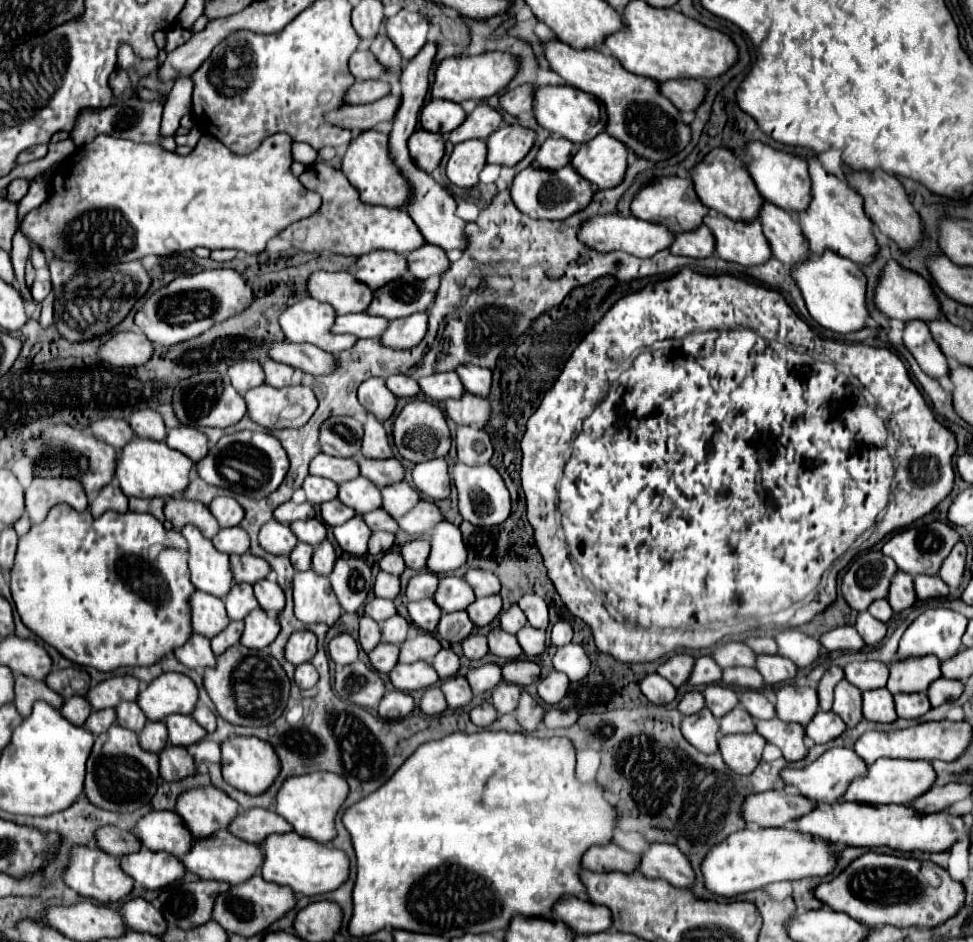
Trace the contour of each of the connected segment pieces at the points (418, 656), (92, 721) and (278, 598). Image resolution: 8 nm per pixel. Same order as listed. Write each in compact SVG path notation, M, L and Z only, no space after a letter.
M419 633L413 639L407 639L401 647L399 663L415 663L415 661L427 661L431 663L433 657L439 653L441 643L429 635L429 633Z
M103 709L103 711L93 711L89 715L89 721L83 725L87 731L95 733L95 735L101 735L105 733L105 729L109 729L113 723L117 721L117 715L115 715L115 709Z
M267 579L259 581L255 585L255 597L257 597L261 609L271 613L271 615L277 615L285 609L285 595L277 583L271 583Z

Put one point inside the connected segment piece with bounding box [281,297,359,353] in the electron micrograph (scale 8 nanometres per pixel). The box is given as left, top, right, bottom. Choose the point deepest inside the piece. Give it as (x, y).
(309, 321)

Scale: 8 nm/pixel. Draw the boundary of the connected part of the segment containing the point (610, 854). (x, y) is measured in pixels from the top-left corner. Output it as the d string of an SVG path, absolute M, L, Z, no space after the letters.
M615 843L591 847L583 855L583 869L595 871L595 873L607 873L607 871L621 871L621 873L633 873L639 869L639 855L633 855L625 849L621 849Z

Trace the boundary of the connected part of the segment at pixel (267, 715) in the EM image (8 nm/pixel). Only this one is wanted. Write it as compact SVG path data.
M235 645L217 657L215 667L205 669L205 689L217 709L217 713L233 723L243 727L263 727L271 725L287 707L291 681L285 675L285 669L277 663L273 655L267 651L243 649L243 645Z

